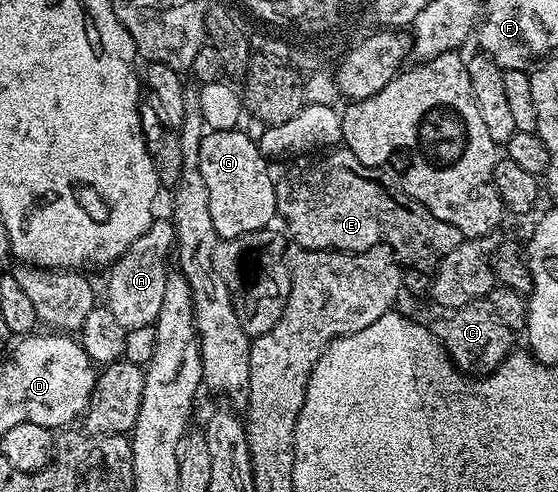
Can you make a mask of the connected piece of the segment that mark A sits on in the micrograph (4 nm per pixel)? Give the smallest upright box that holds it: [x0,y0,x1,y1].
[105,217,175,331]

